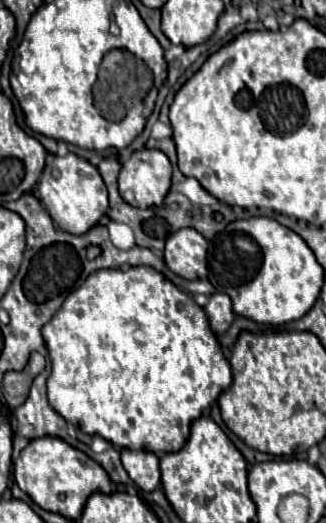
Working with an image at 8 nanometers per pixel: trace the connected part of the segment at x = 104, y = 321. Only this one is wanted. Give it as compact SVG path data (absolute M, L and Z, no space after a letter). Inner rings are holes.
M141 265L141 267L131 267L131 269L99 269L95 273L91 273L85 283L73 291L65 303L61 305L61 309L53 315L53 319L45 325L43 329L43 339L51 357L51 375L47 379L47 397L49 403L53 405L53 409L57 409L57 413L77 425L83 433L89 435L101 435L103 439L111 441L117 447L125 447L125 449L145 449L145 451L153 451L157 455L161 453L171 453L177 451L185 445L187 437L189 437L189 427L195 419L201 417L203 409L219 397L221 391L225 391L231 385L231 367L229 361L223 355L221 345L215 333L209 327L207 315L205 311L195 305L191 301L189 295L181 293L169 279L165 279L159 271L155 271L153 267Z

